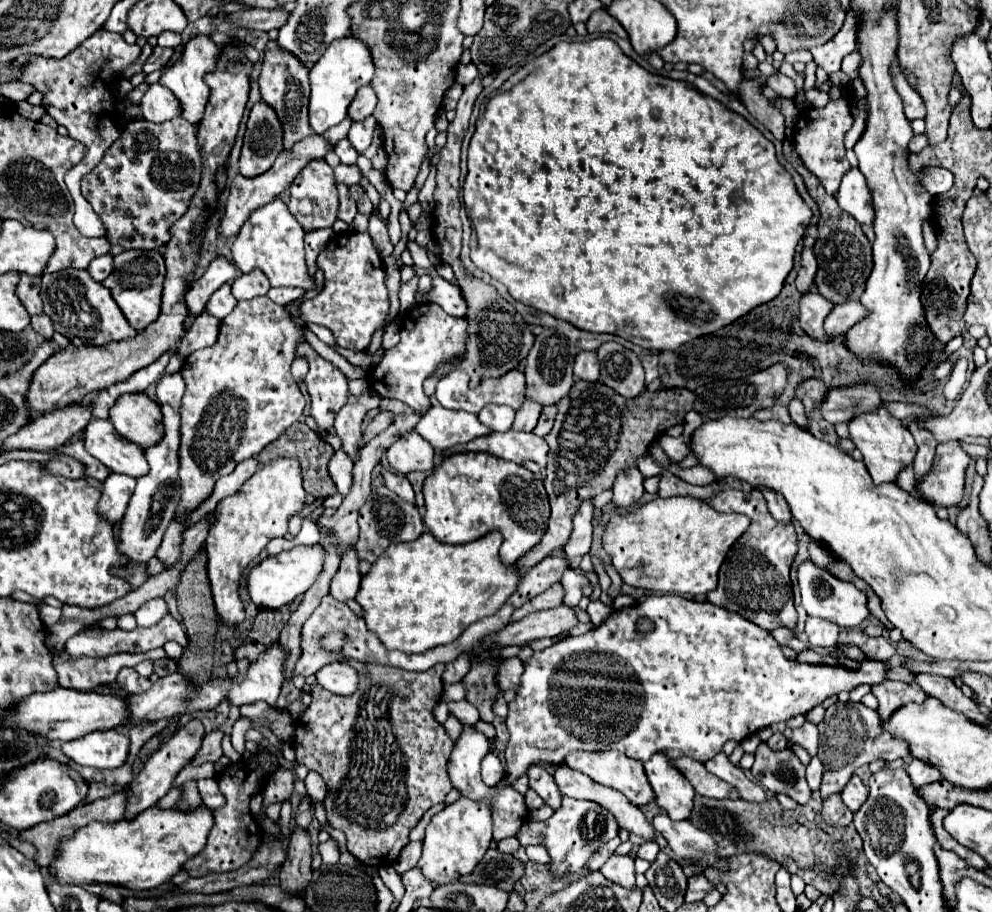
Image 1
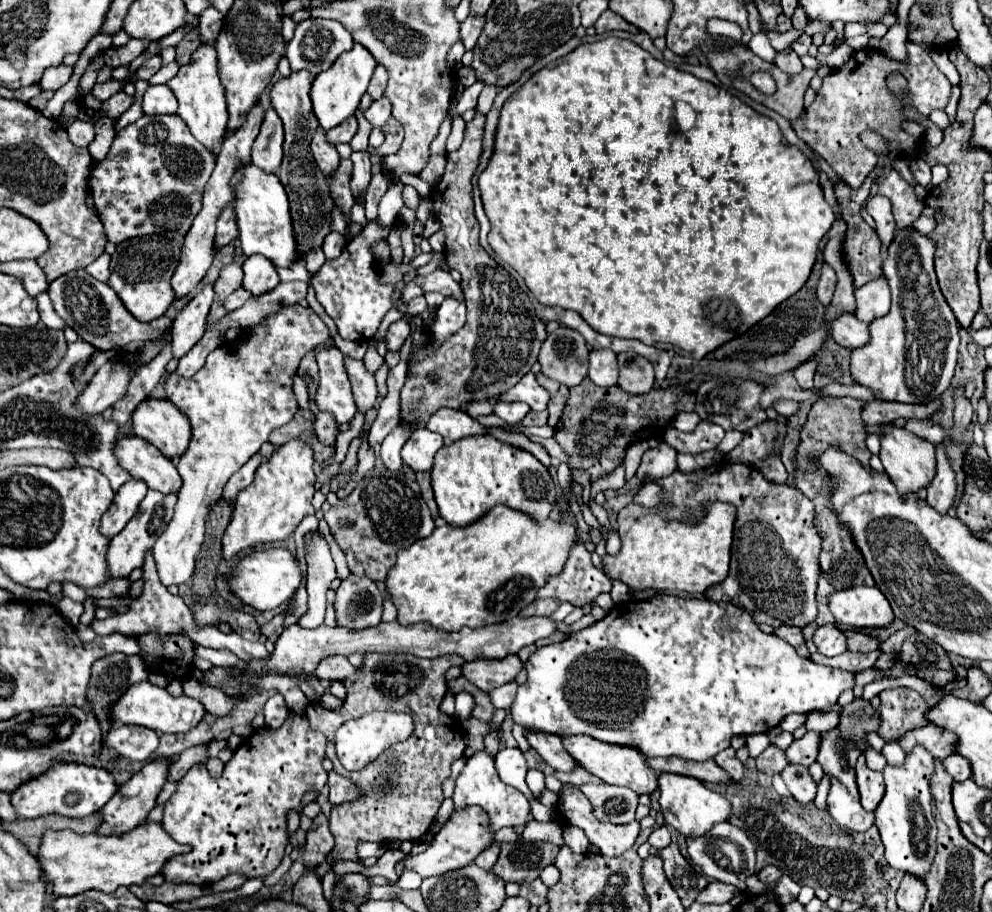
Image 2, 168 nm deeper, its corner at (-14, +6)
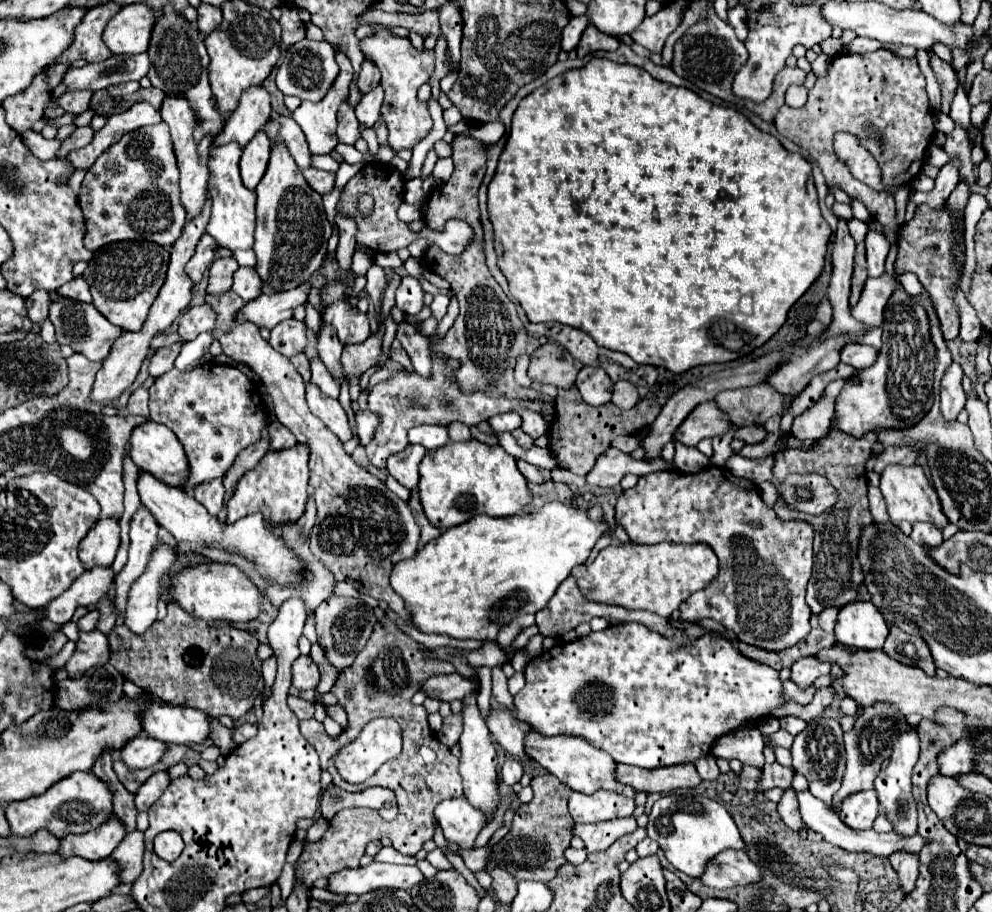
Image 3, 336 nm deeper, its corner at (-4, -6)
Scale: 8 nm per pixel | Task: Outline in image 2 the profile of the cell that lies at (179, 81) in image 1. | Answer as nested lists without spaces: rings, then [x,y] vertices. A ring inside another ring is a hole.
[[[204,45],[192,55],[192,63],[188,67],[182,67],[168,83],[172,93],[178,99],[178,115],[184,119],[192,135],[208,149],[216,153],[216,143],[220,143],[226,135],[226,121],[228,111],[224,103],[224,89],[218,79],[218,67],[216,67],[216,49],[214,45]]]

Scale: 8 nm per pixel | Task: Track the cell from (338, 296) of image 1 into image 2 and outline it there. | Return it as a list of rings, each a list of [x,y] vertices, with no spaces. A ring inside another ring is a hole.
[[[394,181],[390,185],[390,189],[386,191],[384,199],[380,201],[378,207],[378,219],[370,221],[368,227],[364,227],[342,251],[342,255],[334,261],[326,261],[322,265],[322,269],[316,273],[316,277],[312,279],[312,285],[316,289],[316,299],[322,303],[322,307],[326,309],[326,313],[334,319],[338,333],[348,339],[348,341],[368,341],[382,317],[386,315],[386,311],[392,307],[392,293],[394,287],[392,285],[380,285],[378,283],[378,273],[374,269],[374,257],[372,257],[372,243],[386,239],[396,217],[398,211],[402,209],[404,201],[402,201],[402,183]]]

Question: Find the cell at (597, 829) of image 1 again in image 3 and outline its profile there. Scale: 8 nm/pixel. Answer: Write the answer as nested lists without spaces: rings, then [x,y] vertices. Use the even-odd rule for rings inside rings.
[[[598,791],[592,795],[572,793],[570,795],[570,815],[578,819],[578,823],[600,823],[622,819],[634,813],[634,801],[622,797],[614,791]]]

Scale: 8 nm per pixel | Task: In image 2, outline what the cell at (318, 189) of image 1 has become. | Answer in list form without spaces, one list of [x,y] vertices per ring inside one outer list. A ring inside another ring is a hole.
[[[318,129],[318,131],[314,133],[312,143],[310,143],[310,149],[312,149],[312,155],[314,155],[320,171],[324,173],[324,177],[326,177],[328,183],[330,183],[330,181],[332,181],[330,175],[336,171],[336,167],[338,167],[338,163],[340,163],[340,157],[338,157],[334,145],[328,143],[328,139],[326,139],[326,135],[324,135],[322,129]]]

